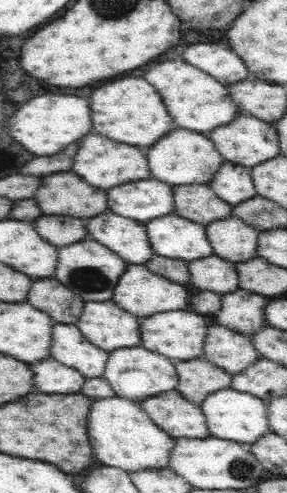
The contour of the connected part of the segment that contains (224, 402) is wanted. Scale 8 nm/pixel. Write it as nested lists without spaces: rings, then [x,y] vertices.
[[[231,387],[220,389],[210,393],[199,406],[211,437],[247,447],[270,431],[265,402],[250,393],[241,393]]]

